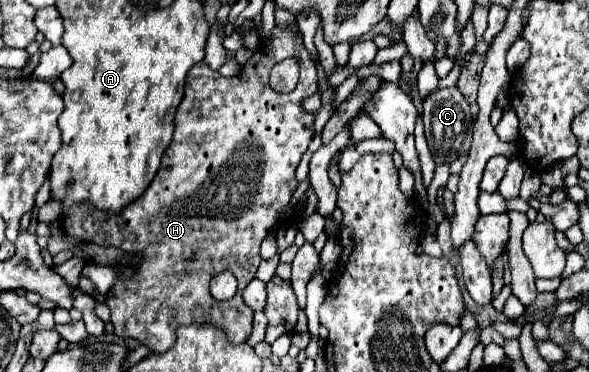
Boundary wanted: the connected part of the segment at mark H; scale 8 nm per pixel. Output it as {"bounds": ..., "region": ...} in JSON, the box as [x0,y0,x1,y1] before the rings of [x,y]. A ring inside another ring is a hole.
{"bounds":[60,25,318,353],"region":[[[290,25],[290,27],[274,27],[268,41],[260,41],[260,49],[258,53],[254,53],[242,67],[242,71],[236,75],[236,77],[222,77],[218,71],[212,71],[204,61],[196,63],[190,71],[188,71],[188,77],[186,77],[186,95],[176,111],[176,129],[174,129],[174,137],[172,137],[172,143],[168,145],[168,149],[164,151],[162,155],[162,163],[160,163],[160,169],[154,177],[154,181],[150,183],[150,187],[142,193],[142,197],[138,197],[136,201],[132,201],[130,205],[126,205],[126,209],[122,209],[118,215],[110,215],[106,211],[100,211],[100,209],[94,209],[92,205],[78,205],[78,209],[70,209],[70,213],[66,213],[60,221],[62,225],[62,231],[70,237],[78,237],[82,239],[84,243],[96,243],[96,245],[102,245],[102,247],[118,247],[122,249],[124,253],[132,255],[132,257],[140,257],[138,263],[132,263],[130,267],[134,267],[134,275],[132,279],[136,283],[132,283],[132,279],[116,279],[116,283],[110,287],[110,291],[106,293],[106,305],[110,309],[110,321],[114,323],[114,335],[118,337],[126,337],[126,339],[136,339],[140,341],[140,345],[148,347],[152,353],[162,353],[166,349],[170,349],[174,343],[176,343],[176,327],[180,325],[190,325],[190,323],[198,323],[198,325],[214,325],[214,327],[220,327],[226,331],[228,335],[228,341],[238,345],[242,341],[246,341],[252,333],[252,321],[254,321],[254,311],[244,303],[242,299],[242,291],[246,289],[246,285],[254,279],[256,275],[256,269],[260,265],[260,243],[262,239],[268,235],[268,229],[278,225],[280,223],[280,217],[284,217],[284,223],[288,223],[292,217],[294,217],[294,209],[290,207],[290,201],[292,201],[292,195],[294,195],[294,189],[298,187],[298,181],[296,181],[296,167],[302,159],[302,155],[306,153],[312,137],[314,137],[314,115],[308,113],[304,107],[302,107],[302,101],[312,97],[314,93],[318,91],[318,71],[316,71],[316,61],[310,57],[308,49],[304,47],[302,43],[302,33],[298,31],[296,25]],[[286,57],[296,57],[298,65],[300,65],[300,79],[298,79],[298,85],[292,93],[274,93],[274,89],[270,87],[268,83],[268,75],[270,75],[270,69],[274,67],[274,63],[278,63],[280,59],[286,59]],[[230,269],[234,273],[234,277],[238,279],[238,293],[228,299],[228,301],[216,301],[210,293],[208,293],[208,285],[210,285],[210,279],[222,271]],[[130,285],[136,285],[136,291],[134,293],[128,293],[128,287]]]}

